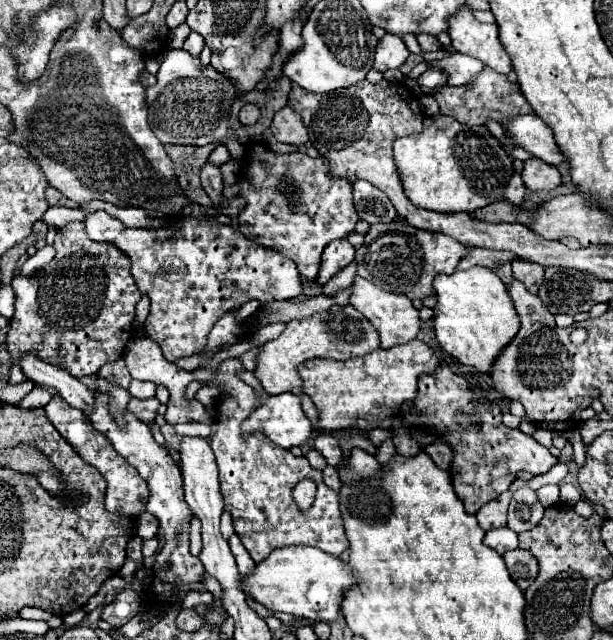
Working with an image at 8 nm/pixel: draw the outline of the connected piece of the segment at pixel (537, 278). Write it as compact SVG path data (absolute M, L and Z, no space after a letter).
M517 259L517 261L513 261L513 277L517 281L521 281L529 289L529 293L537 295L541 283L543 283L543 267L537 263L531 263L531 261Z

